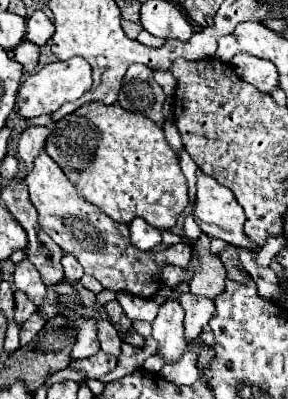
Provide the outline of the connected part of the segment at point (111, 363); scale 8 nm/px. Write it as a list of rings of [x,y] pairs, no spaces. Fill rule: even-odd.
[[[99,352],[83,360],[71,360],[71,368],[75,368],[77,372],[83,372],[87,378],[93,378],[93,380],[115,370],[115,366],[117,366],[117,358],[107,356],[105,352]]]

